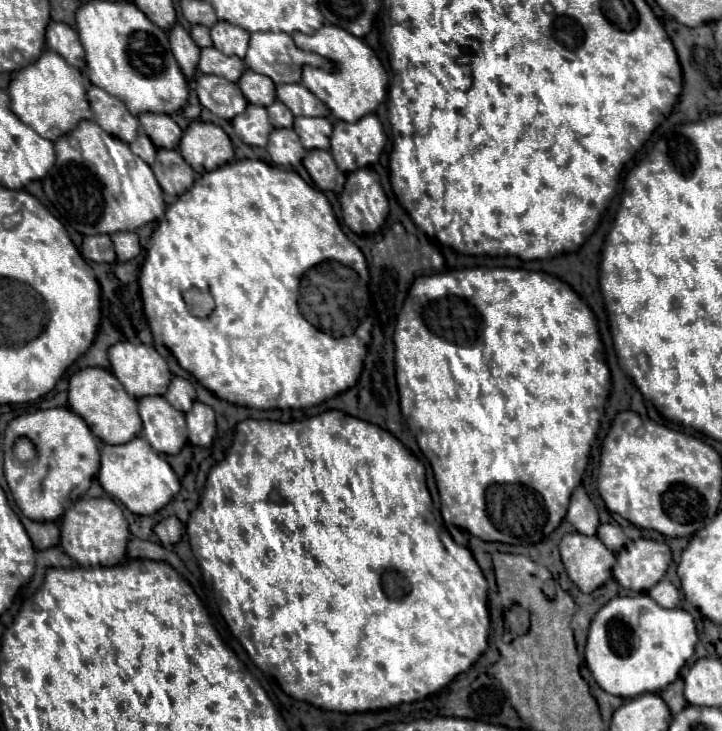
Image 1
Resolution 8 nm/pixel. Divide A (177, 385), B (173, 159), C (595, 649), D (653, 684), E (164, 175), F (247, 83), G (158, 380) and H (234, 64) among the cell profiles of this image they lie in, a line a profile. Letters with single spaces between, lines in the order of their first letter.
A
B E
C D
F
G
H

